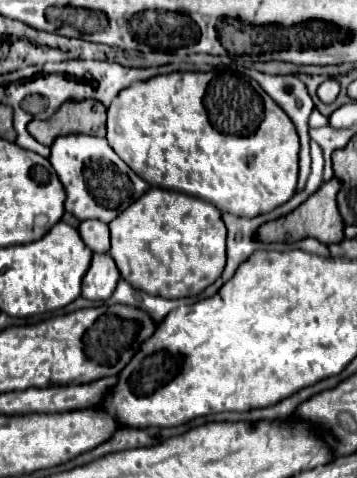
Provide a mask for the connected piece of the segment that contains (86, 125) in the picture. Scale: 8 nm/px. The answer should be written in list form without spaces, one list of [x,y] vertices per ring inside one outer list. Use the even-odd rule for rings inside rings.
[[[93,98],[63,102],[49,120],[31,120],[27,130],[45,146],[51,146],[57,136],[65,134],[105,136],[105,106]]]

